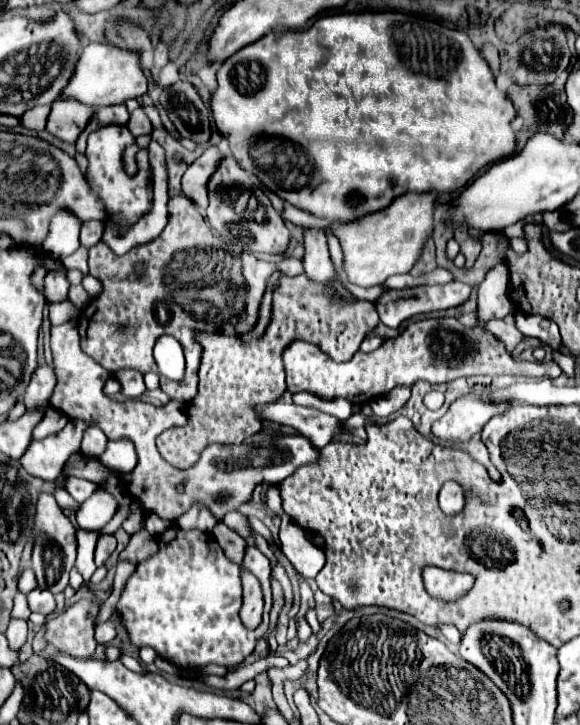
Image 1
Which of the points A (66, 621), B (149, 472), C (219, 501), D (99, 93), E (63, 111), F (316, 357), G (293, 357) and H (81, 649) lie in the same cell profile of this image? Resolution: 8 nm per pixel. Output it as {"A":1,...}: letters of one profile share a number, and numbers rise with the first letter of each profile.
{"A":1,"B":2,"C":2,"D":3,"E":4,"F":5,"G":5,"H":1}

